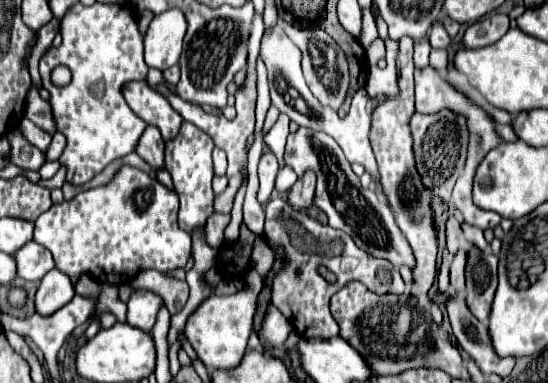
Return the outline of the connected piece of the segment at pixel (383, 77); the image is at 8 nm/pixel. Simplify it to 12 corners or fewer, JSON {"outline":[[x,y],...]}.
{"outline":[[376,20],[385,41],[387,66],[368,76],[370,96],[398,96],[398,41],[389,38],[384,20]]}

